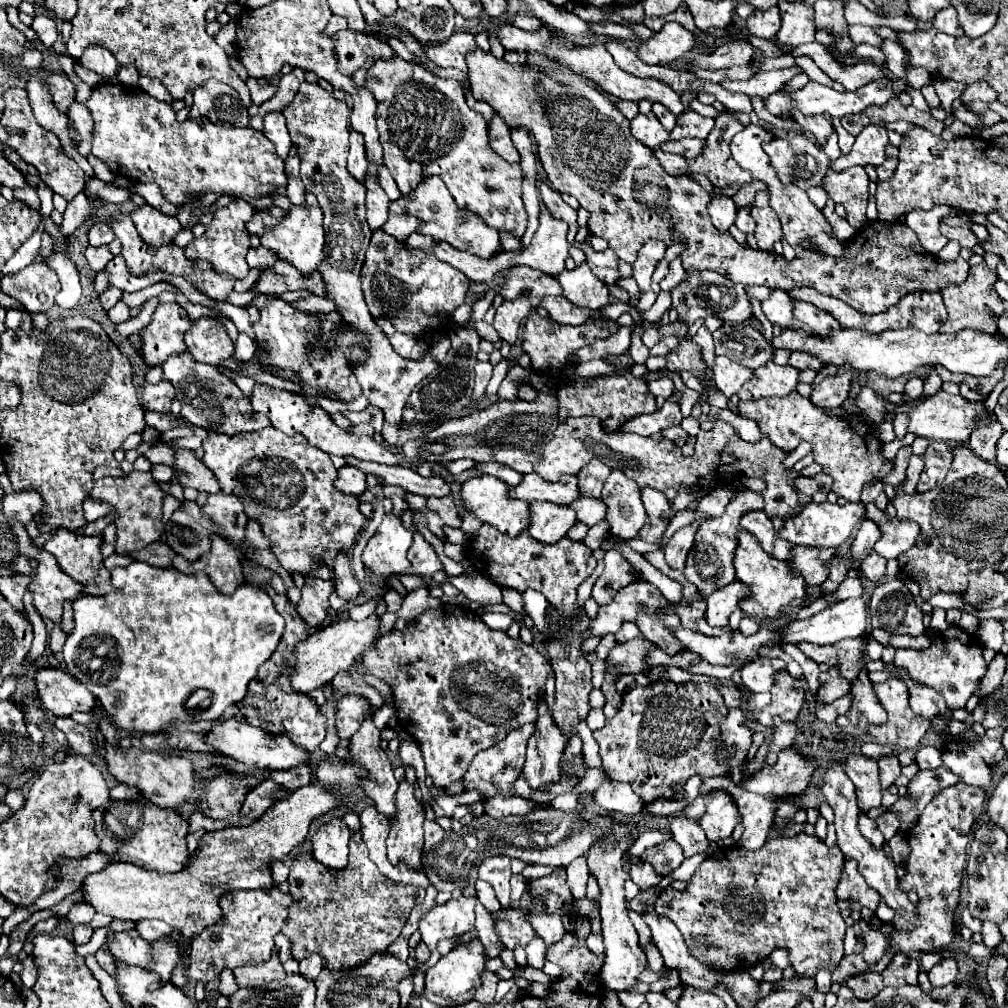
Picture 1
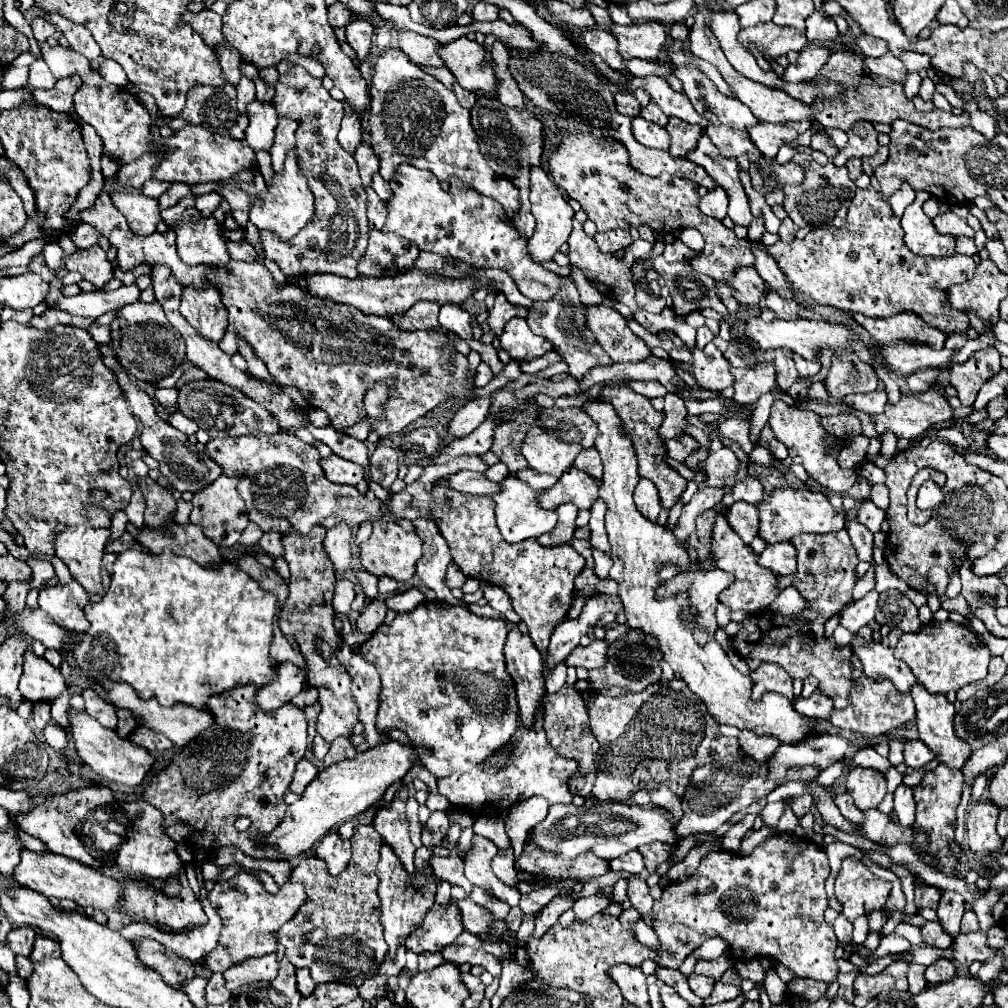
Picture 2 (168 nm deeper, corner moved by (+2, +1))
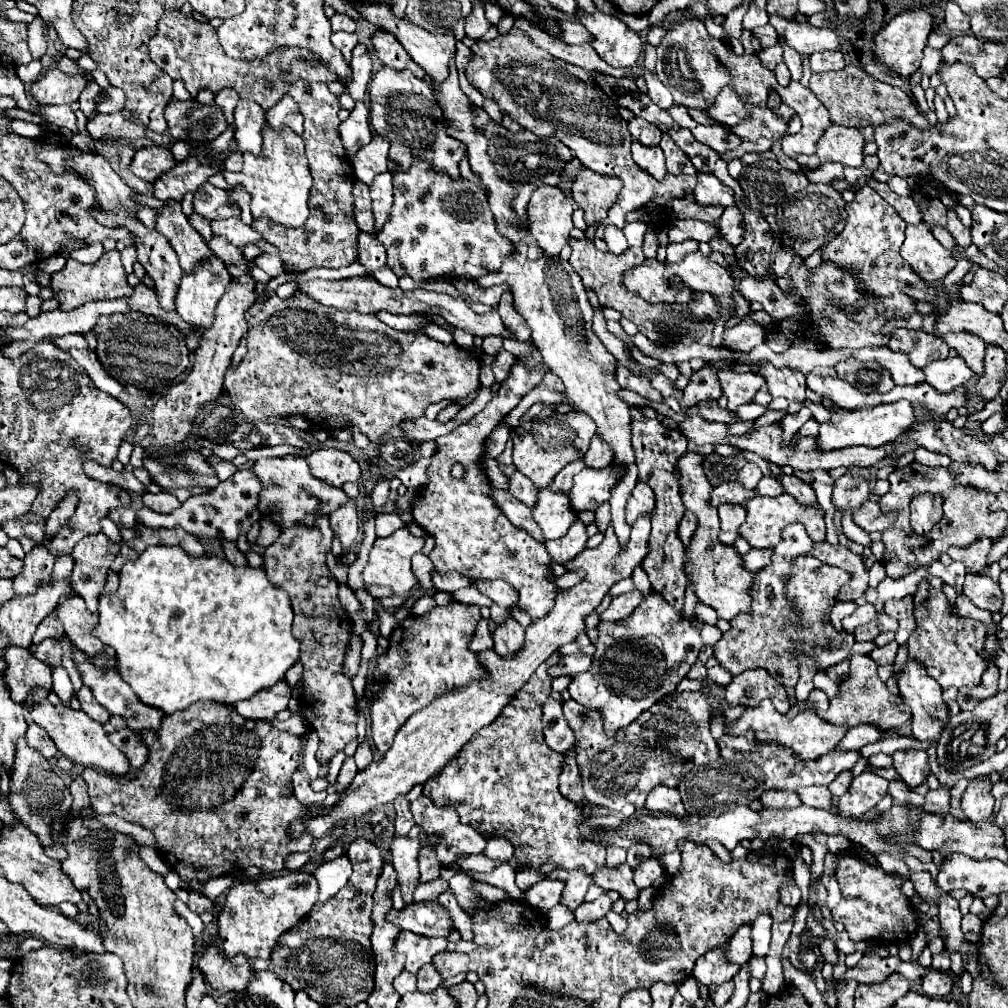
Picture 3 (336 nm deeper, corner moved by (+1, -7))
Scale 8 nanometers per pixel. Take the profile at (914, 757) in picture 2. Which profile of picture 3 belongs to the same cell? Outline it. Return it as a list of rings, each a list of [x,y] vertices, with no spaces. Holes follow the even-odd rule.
[[[897,750],[893,754],[893,768],[905,780],[907,788],[917,788],[931,774],[929,760],[923,750]]]

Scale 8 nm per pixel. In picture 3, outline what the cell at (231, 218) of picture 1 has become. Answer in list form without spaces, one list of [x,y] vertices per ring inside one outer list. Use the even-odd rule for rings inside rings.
[[[167,200],[163,208],[157,208],[155,230],[163,232],[167,242],[173,246],[183,272],[191,272],[191,266],[205,262],[211,254],[205,240],[189,224],[187,216],[181,212],[181,204],[175,200]]]

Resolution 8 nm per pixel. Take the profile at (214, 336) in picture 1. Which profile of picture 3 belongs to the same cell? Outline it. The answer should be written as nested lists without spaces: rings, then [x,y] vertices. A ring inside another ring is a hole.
[[[211,256],[207,264],[199,264],[191,274],[185,274],[175,296],[175,308],[181,318],[203,330],[211,328],[215,306],[227,290],[229,280],[231,274],[217,256]]]

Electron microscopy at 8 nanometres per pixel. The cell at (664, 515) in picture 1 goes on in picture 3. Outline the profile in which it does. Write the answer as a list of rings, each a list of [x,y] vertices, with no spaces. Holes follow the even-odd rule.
[[[637,482],[637,486],[633,488],[629,500],[627,500],[627,508],[625,508],[625,518],[629,524],[633,524],[637,520],[637,516],[641,514],[649,514],[653,512],[655,508],[655,496],[653,496],[653,490],[643,484],[643,482]]]

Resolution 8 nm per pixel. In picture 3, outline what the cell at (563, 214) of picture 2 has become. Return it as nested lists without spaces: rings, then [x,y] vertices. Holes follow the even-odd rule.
[[[541,186],[529,202],[531,234],[549,256],[557,256],[573,228],[571,200],[555,186]]]

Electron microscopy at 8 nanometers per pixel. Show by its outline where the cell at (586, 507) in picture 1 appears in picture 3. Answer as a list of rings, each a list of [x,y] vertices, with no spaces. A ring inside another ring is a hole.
[[[603,502],[603,504],[595,510],[595,524],[597,524],[599,532],[605,532],[605,528],[609,526],[609,502]]]

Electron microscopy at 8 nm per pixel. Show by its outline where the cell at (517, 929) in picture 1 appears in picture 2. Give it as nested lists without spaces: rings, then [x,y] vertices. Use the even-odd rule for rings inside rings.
[[[464,898],[464,900],[450,900],[450,902],[456,902],[460,912],[462,912],[462,920],[464,920],[464,928],[474,932],[474,934],[490,934],[490,928],[492,924],[496,922],[494,920],[494,914],[488,912],[484,906],[472,902],[470,898]]]

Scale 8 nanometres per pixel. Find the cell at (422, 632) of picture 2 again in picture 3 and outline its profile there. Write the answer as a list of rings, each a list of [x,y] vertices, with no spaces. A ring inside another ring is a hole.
[[[453,600],[449,606],[435,606],[423,616],[409,616],[399,622],[389,638],[387,652],[377,660],[373,672],[373,678],[387,678],[385,688],[371,704],[371,738],[381,754],[391,746],[399,724],[431,704],[435,696],[487,676],[485,668],[477,662],[477,654],[469,650],[469,638],[479,620],[479,606]]]

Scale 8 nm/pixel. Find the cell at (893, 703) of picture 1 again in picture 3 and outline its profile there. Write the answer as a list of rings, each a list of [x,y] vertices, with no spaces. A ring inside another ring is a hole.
[[[859,654],[849,658],[849,674],[839,684],[837,694],[831,698],[829,710],[817,710],[817,716],[845,728],[853,728],[857,724],[881,724],[885,730],[891,730],[903,726],[911,718],[911,708],[907,708],[907,704],[903,704],[903,698],[891,694],[887,686],[879,680],[877,664],[867,654]]]

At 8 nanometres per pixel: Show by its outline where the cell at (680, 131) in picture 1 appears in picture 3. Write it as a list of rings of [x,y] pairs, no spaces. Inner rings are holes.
[[[667,134],[661,136],[659,146],[661,146],[663,154],[665,154],[665,166],[667,166],[669,174],[691,174],[691,176],[697,174],[697,170],[691,164],[689,156]]]

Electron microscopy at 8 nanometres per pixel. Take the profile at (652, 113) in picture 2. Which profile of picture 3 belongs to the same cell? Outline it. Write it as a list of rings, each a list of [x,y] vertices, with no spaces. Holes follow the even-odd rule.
[[[633,118],[627,124],[627,128],[629,128],[631,136],[635,140],[639,140],[641,144],[645,144],[645,146],[657,146],[659,140],[661,140],[661,130],[655,124],[645,122],[643,118]]]

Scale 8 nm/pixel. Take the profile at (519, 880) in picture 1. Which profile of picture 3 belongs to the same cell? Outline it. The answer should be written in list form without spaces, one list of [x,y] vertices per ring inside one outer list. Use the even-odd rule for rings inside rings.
[[[489,838],[487,848],[485,848],[485,856],[495,858],[499,864],[509,862],[513,858],[513,844],[505,838]]]

